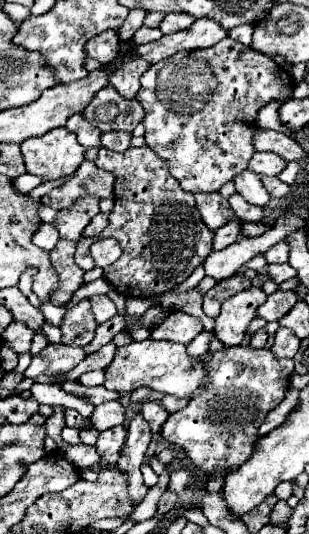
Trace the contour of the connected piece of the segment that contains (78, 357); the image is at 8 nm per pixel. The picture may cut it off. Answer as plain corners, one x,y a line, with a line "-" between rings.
46,345
24,371
24,377
36,379
38,375
60,375
74,369
84,359
82,347
72,345

